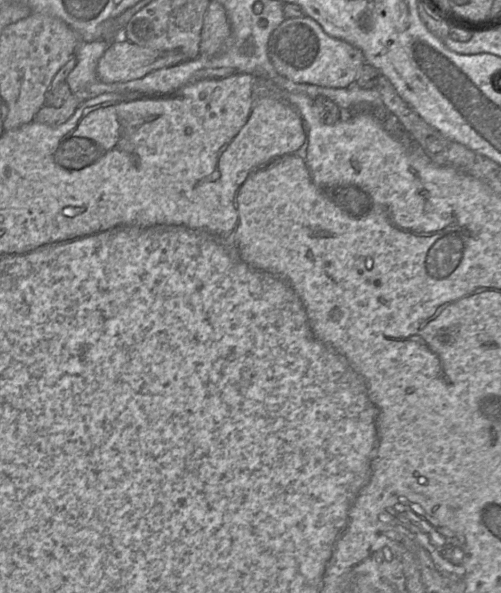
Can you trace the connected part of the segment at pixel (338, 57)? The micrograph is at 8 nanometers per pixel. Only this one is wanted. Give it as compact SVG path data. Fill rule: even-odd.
M309 16L285 19L271 34L268 56L275 70L294 83L329 88L344 88L355 84L357 73L365 63L363 53L349 43L329 36Z

